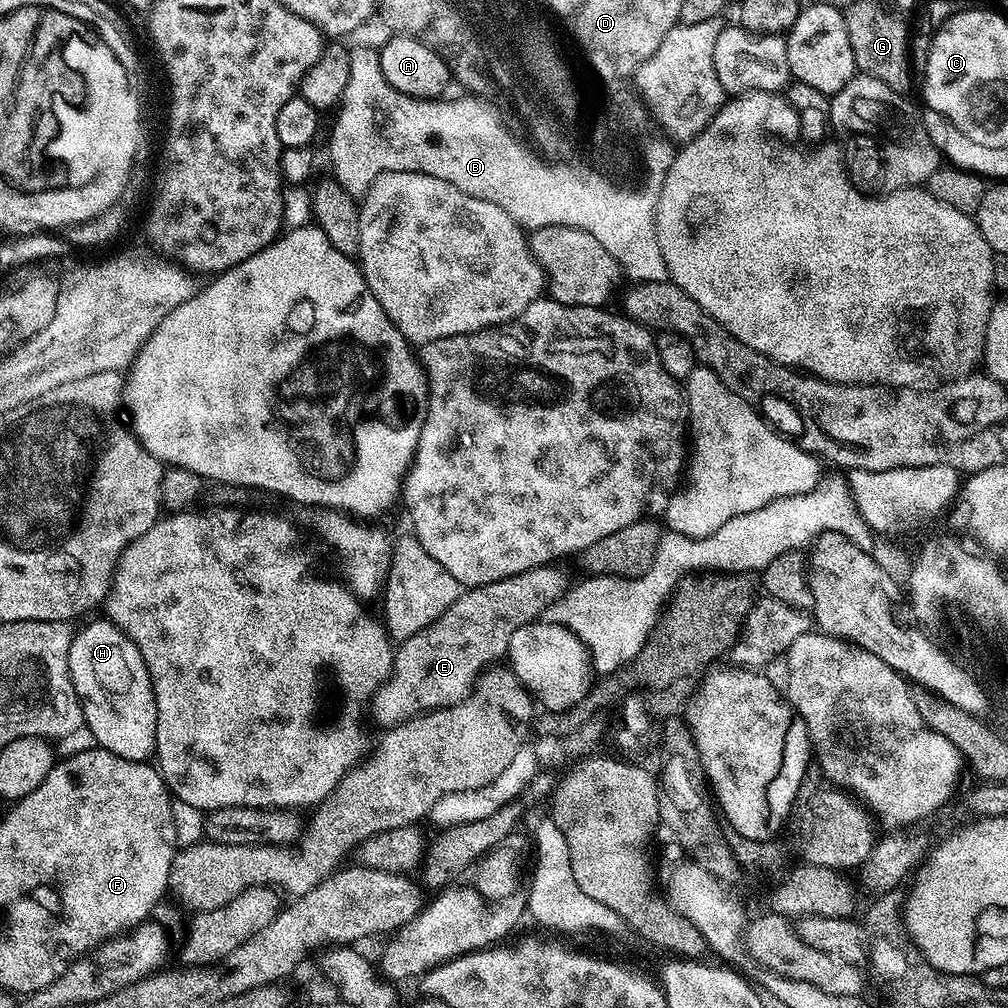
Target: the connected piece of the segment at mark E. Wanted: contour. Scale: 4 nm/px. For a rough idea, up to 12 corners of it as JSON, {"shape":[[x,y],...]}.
{"shape":[[556,568],[467,589],[401,641],[381,729],[464,700],[564,595]]}

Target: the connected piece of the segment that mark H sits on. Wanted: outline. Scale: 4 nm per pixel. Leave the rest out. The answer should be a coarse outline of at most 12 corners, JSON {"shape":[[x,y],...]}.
{"shape":[[111,620],[72,637],[84,724],[127,760],[156,751],[146,662]]}

